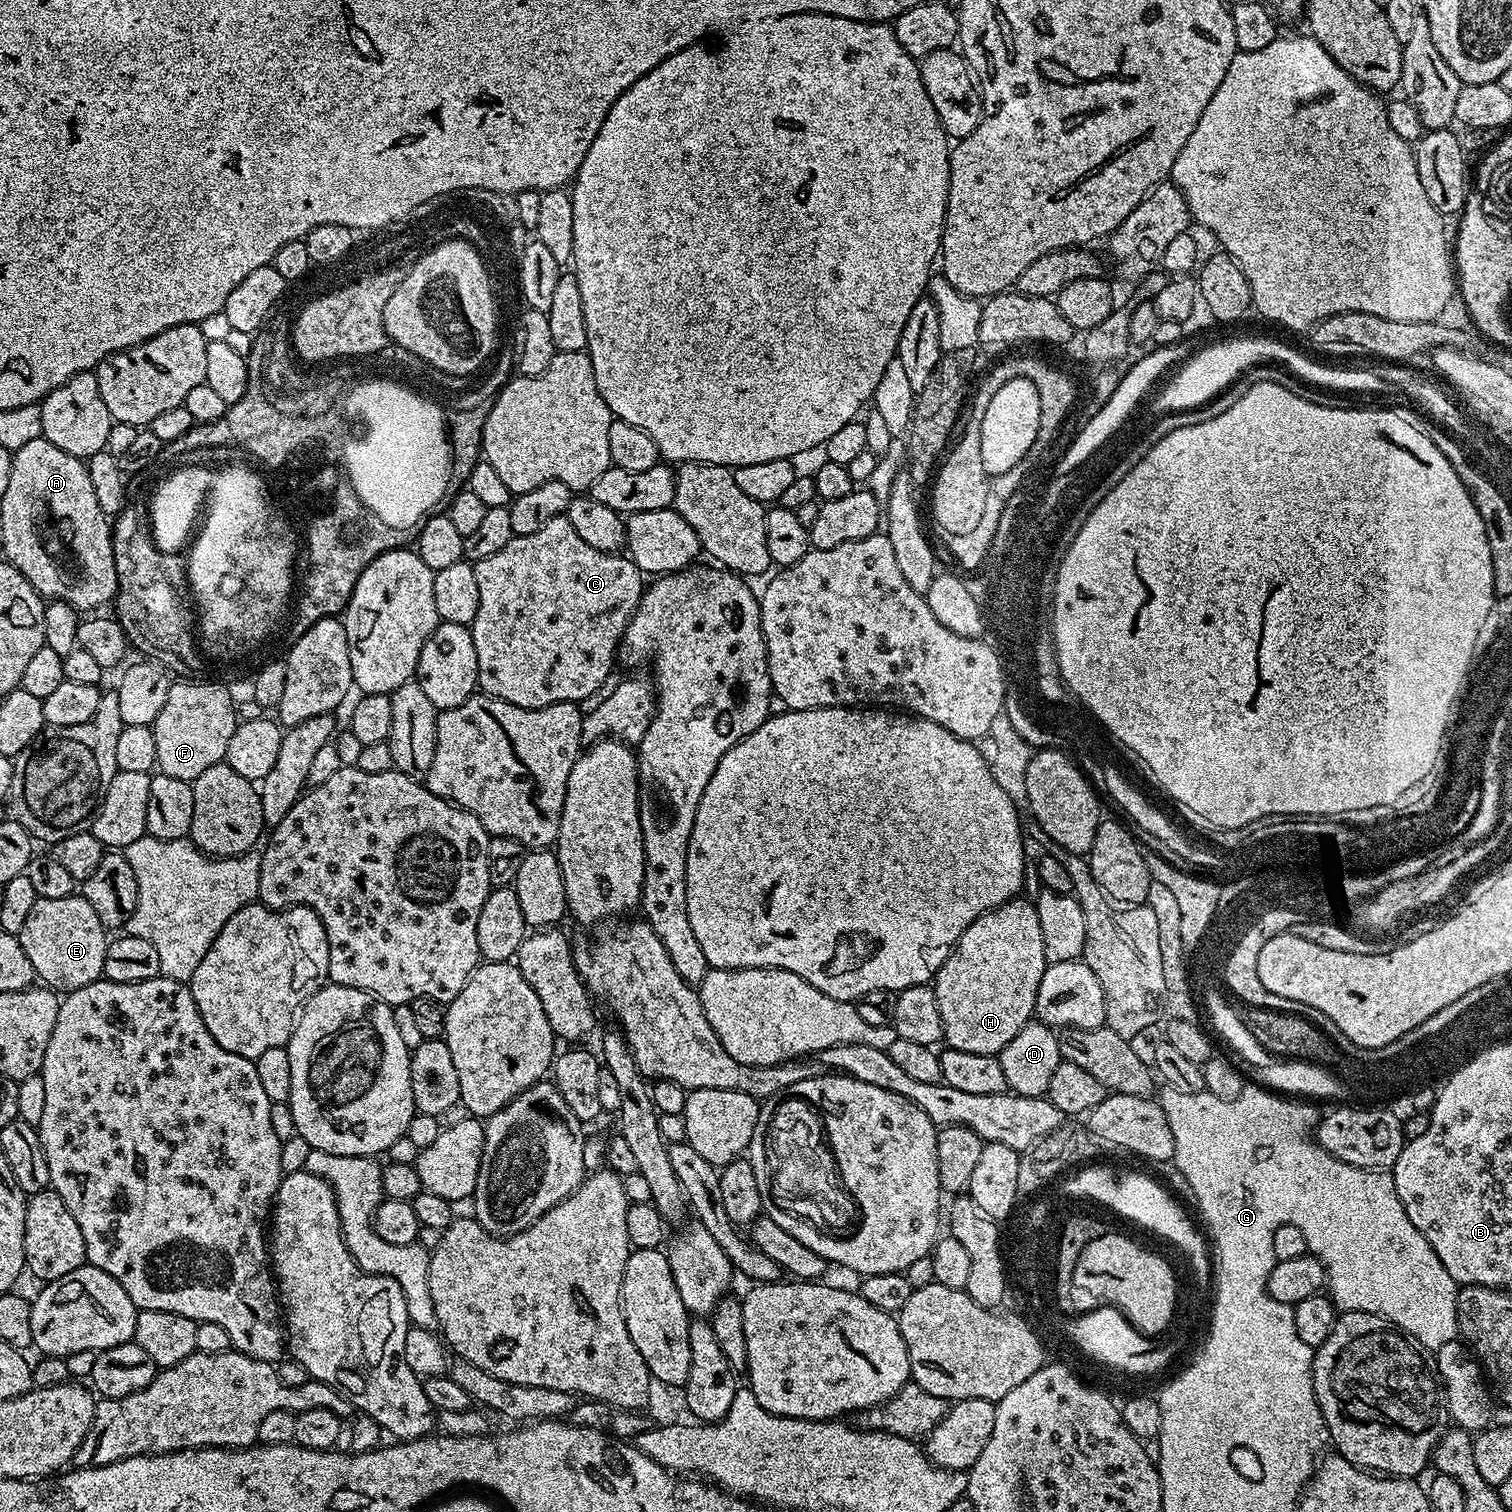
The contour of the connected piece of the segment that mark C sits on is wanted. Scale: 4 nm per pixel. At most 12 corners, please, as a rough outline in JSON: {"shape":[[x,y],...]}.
{"shape":[[567,515],[475,561],[479,691],[576,704],[646,587]]}

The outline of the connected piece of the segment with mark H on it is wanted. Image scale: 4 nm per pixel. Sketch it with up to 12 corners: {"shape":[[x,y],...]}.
{"shape":[[1035,905],[979,916],[932,982],[945,1045],[999,1055],[1047,968]]}

